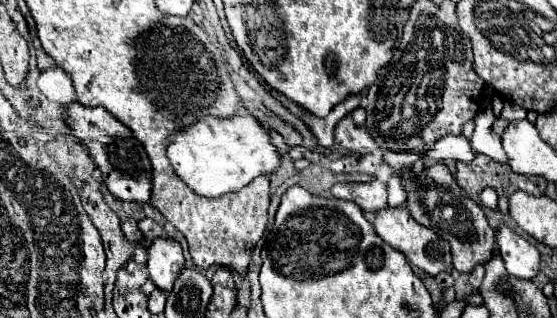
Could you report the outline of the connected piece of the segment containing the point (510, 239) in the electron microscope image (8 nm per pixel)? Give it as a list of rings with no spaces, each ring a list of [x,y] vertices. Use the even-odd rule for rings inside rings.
[[[501,225],[497,233],[497,245],[509,275],[531,281],[539,273],[539,251],[509,227]]]

